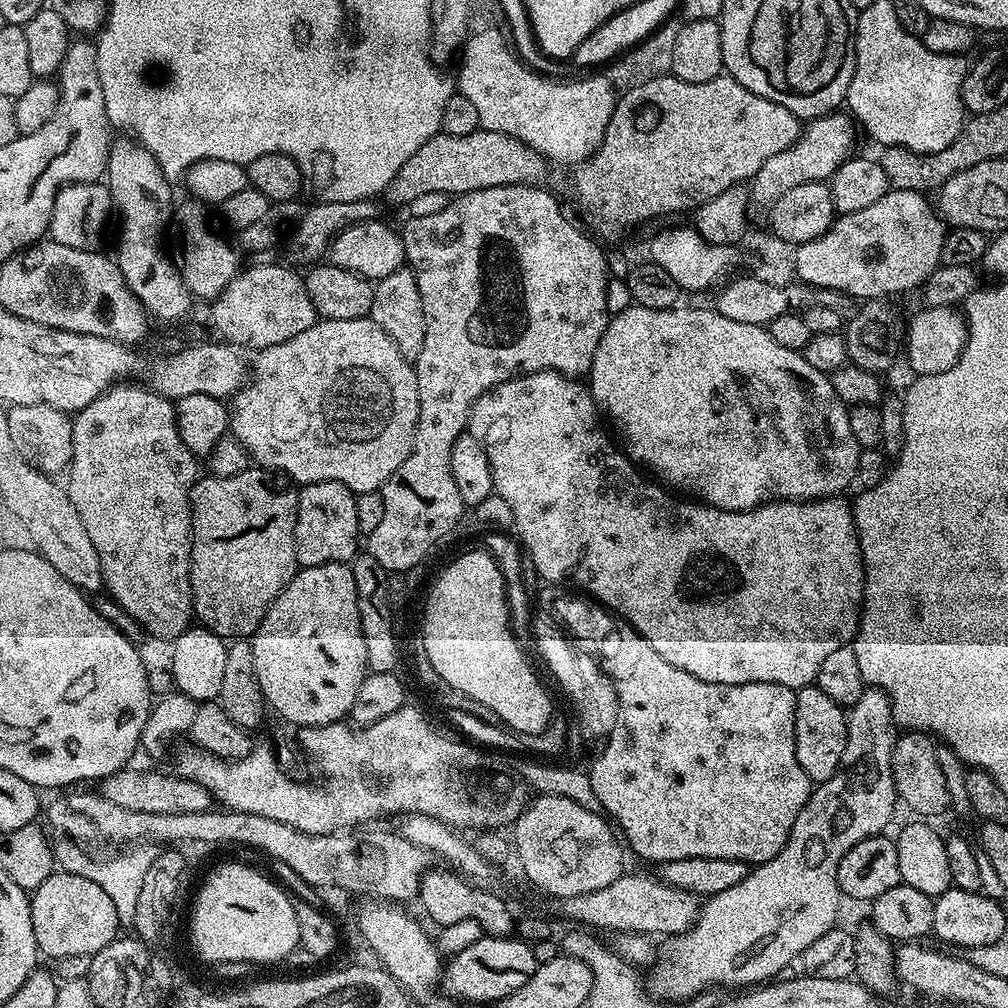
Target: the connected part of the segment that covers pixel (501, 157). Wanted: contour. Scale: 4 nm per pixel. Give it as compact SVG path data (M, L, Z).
M477 130L466 137L445 134L431 136L398 170L398 174L388 183L386 196L396 204L408 204L435 192L463 194L474 190L486 190L490 186L510 186L511 184L539 185L550 168L549 161L540 152L525 145L518 138L506 133Z

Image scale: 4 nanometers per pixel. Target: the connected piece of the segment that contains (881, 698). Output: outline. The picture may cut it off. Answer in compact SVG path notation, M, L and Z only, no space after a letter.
M865 687L862 698L858 698L858 702L854 702L854 706L847 709L848 729L846 730L846 750L842 754L842 762L840 767L836 769L835 774L830 779L817 783L812 790L812 797L806 802L806 806L802 806L802 810L798 810L798 818L794 818L794 830L790 830L790 838L786 842L786 846L782 846L782 850L778 850L778 854L774 858L770 858L764 864L755 865L747 874L746 878L742 878L742 882L738 882L738 886L730 886L730 890L722 890L722 894L707 897L703 901L700 909L700 915L697 916L691 928L684 932L680 932L677 936L667 937L668 944L662 948L662 958L664 954L665 960L662 958L655 961L652 972L652 984L650 980L650 988L657 997L663 998L669 1002L678 1000L689 1000L692 996L696 996L699 992L705 992L708 988L719 989L720 984L725 984L728 988L736 988L732 990L740 990L745 986L760 986L765 982L771 981L773 978L779 977L780 972L792 959L803 957L804 952L818 938L826 934L828 931L837 927L838 920L836 915L840 912L840 900L842 901L842 893L838 886L838 862L842 862L842 858L846 854L846 850L850 850L850 846L858 846L858 842L862 842L871 836L879 836L885 831L884 827L892 820L892 815L898 809L898 797L896 795L896 787L894 786L894 774L892 773L892 755L894 754L894 746L898 735L898 725L892 718L892 699L884 693L883 688Z

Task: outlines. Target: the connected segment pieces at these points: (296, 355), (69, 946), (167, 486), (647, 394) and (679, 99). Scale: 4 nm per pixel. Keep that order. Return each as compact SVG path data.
M371 318L363 320L321 319L311 324L306 330L302 330L302 334L294 334L294 338L286 342L278 342L278 346L259 349L255 356L256 361L253 364L251 361L250 364L250 379L230 400L230 432L249 457L265 469L277 468L278 471L285 472L290 479L297 480L297 482L292 482L300 486L333 480L342 482L351 492L357 494L383 489L390 474L394 474L394 470L398 470L398 466L402 466L402 462L406 462L406 458L412 453L412 441L416 439L416 422L420 413L415 367L406 358L402 358L398 346L394 346L392 339Z
M53 871L52 876L31 893L30 903L36 947L43 955L45 952L51 958L66 954L86 954L92 957L115 940L122 928L118 914L102 886L78 874Z
M117 382L102 393L90 406L75 413L72 420L72 457L75 459L75 467L72 475L72 491L68 494L70 502L74 502L74 510L78 510L78 518L82 518L82 526L86 526L86 534L90 534L90 542L94 544L94 550L100 559L102 574L104 575L104 588L107 595L115 600L130 618L134 618L144 627L149 637L157 636L160 640L171 642L176 640L190 626L194 616L192 606L192 594L190 591L190 573L192 571L192 510L190 507L190 493L193 484L198 479L196 472L197 457L192 455L190 449L182 442L176 425L176 410L173 401L167 396L161 396L147 387L139 388L132 382Z
M675 306L662 310L629 307L622 309L617 316L615 313L609 319L608 328L598 342L598 350L594 354L590 373L590 379L592 379L590 391L597 409L607 419L609 416L616 423L621 438L628 440L626 452L633 461L639 462L645 469L646 467L653 468L661 476L659 479L665 485L673 484L673 486L668 486L673 489L681 488L681 490L676 490L691 494L697 501L720 508L724 512L744 512L748 508L756 508L759 504L766 504L773 500L807 502L823 500L826 496L840 496L843 493L843 488L855 478L856 471L860 468L862 449L860 443L854 438L854 430L850 430L849 405L843 404L838 394L834 394L832 381L825 373L814 370L814 366L810 366L810 362L806 362L806 358L800 352L786 350L786 346L778 346L778 342L770 338L767 327L746 322L733 322L711 307Z
M667 74L654 78L652 81L644 82L636 88L630 88L617 99L616 109L606 126L606 134L598 146L596 155L591 156L582 164L575 165L572 176L572 188L576 191L576 204L584 211L584 220L589 224L587 227L601 241L620 240L635 224L640 224L643 220L652 220L655 216L668 216L671 212L688 212L701 208L710 198L718 198L722 190L730 190L735 184L744 184L751 181L752 177L762 170L762 164L768 158L774 158L774 154L782 154L796 141L802 131L802 121L795 116L786 106L778 106L778 102L770 102L770 98L762 98L746 86L739 84L736 79L727 74L715 76L710 82L682 82L678 77Z

